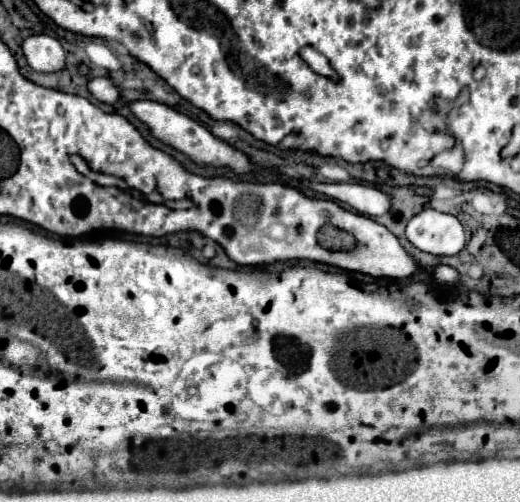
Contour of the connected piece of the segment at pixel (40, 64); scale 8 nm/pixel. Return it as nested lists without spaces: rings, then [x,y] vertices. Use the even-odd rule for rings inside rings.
[[[31,35],[21,47],[29,67],[39,73],[57,73],[65,67],[65,53],[55,37]]]

